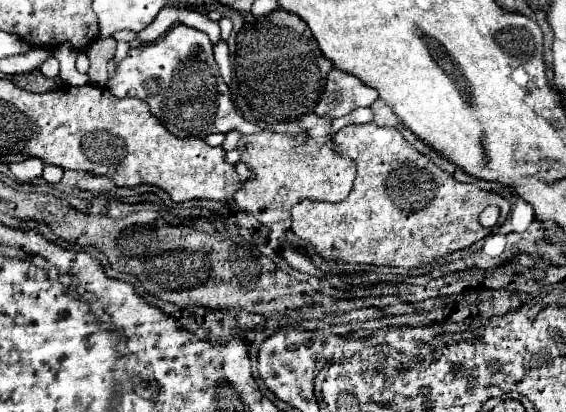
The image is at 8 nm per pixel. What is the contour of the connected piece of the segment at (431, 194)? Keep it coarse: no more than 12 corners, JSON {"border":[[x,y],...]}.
{"border":[[346,125],[358,175],[302,201],[324,259],[418,267],[492,233],[488,205],[398,129]]}

